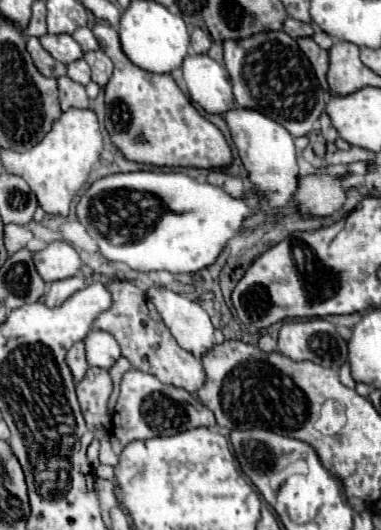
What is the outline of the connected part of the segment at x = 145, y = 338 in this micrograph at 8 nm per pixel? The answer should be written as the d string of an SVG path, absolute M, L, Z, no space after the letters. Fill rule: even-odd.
M121 280L109 282L107 288L113 294L113 306L93 322L93 328L109 332L117 340L117 344L121 346L121 354L133 364L133 368L153 374L163 384L179 386L187 392L197 392L205 382L201 360L177 344L145 292L133 282Z

